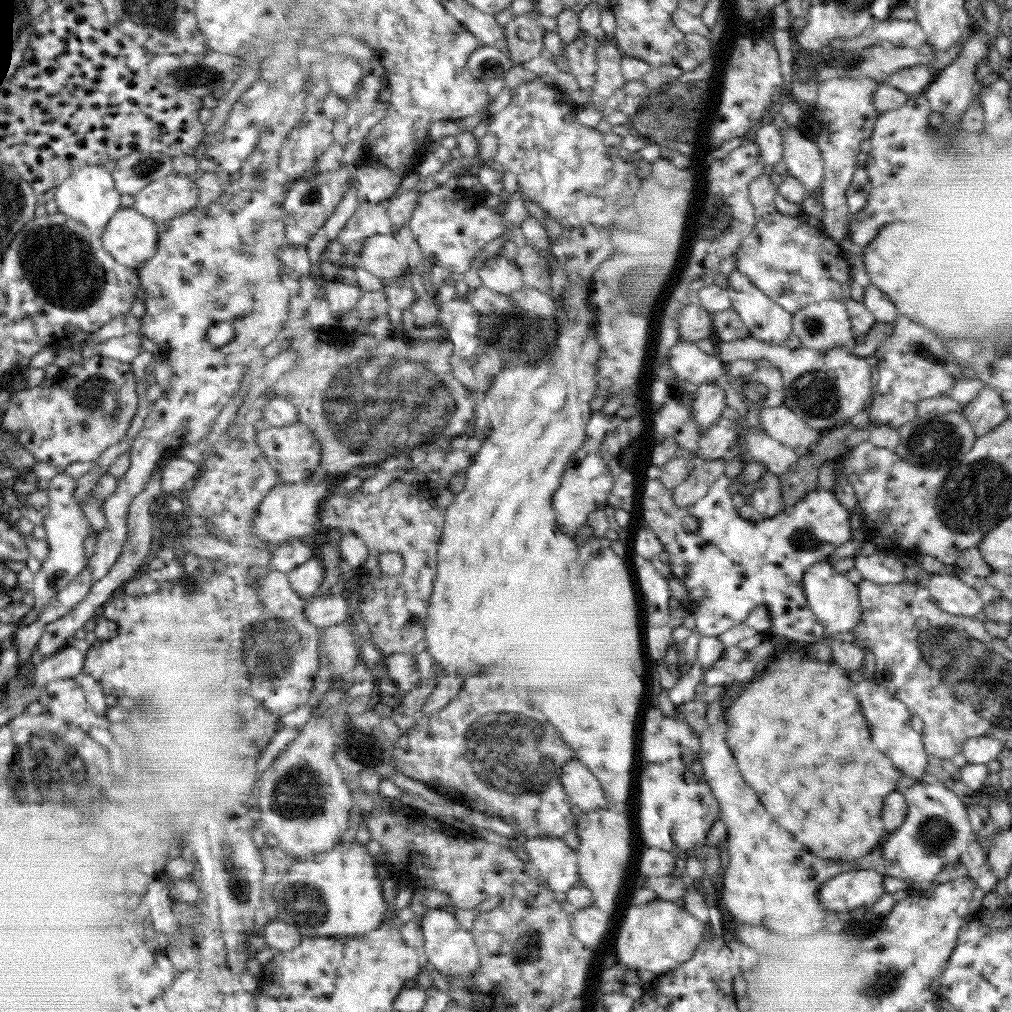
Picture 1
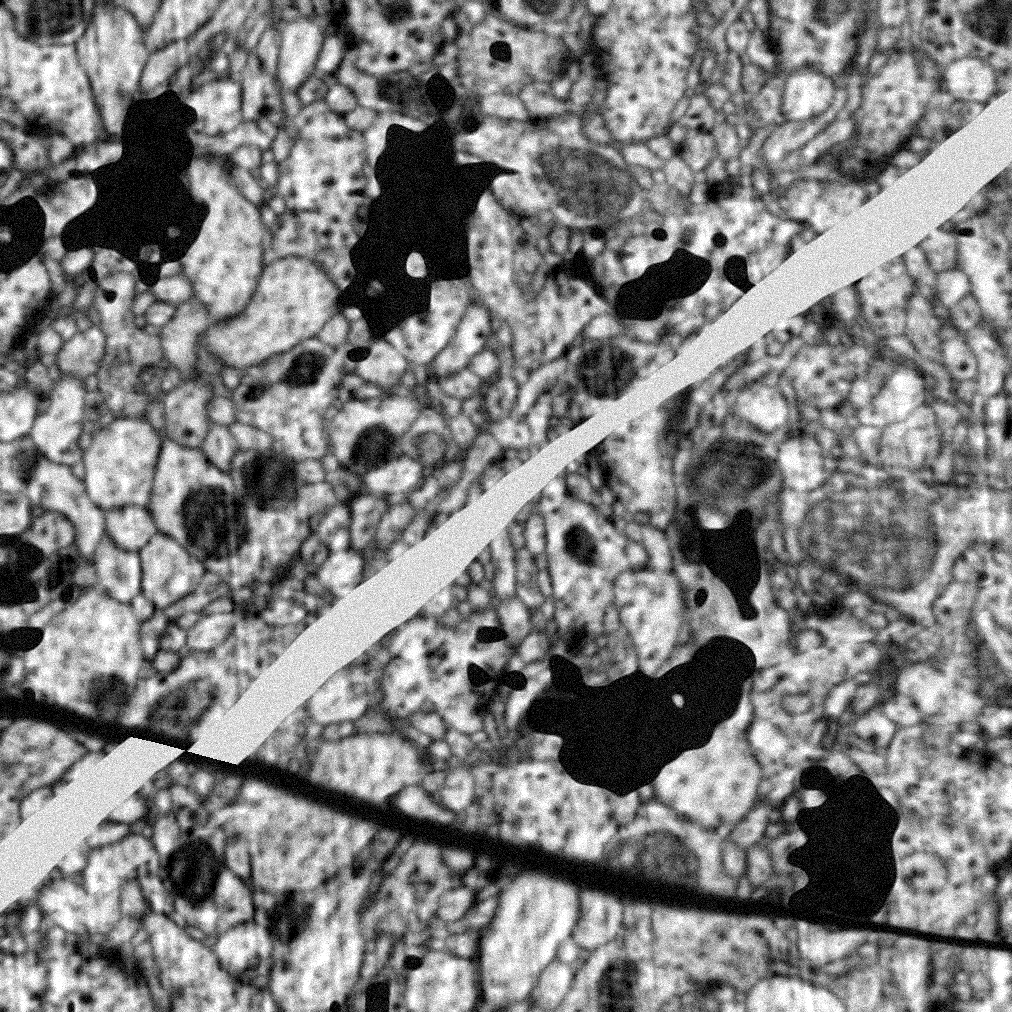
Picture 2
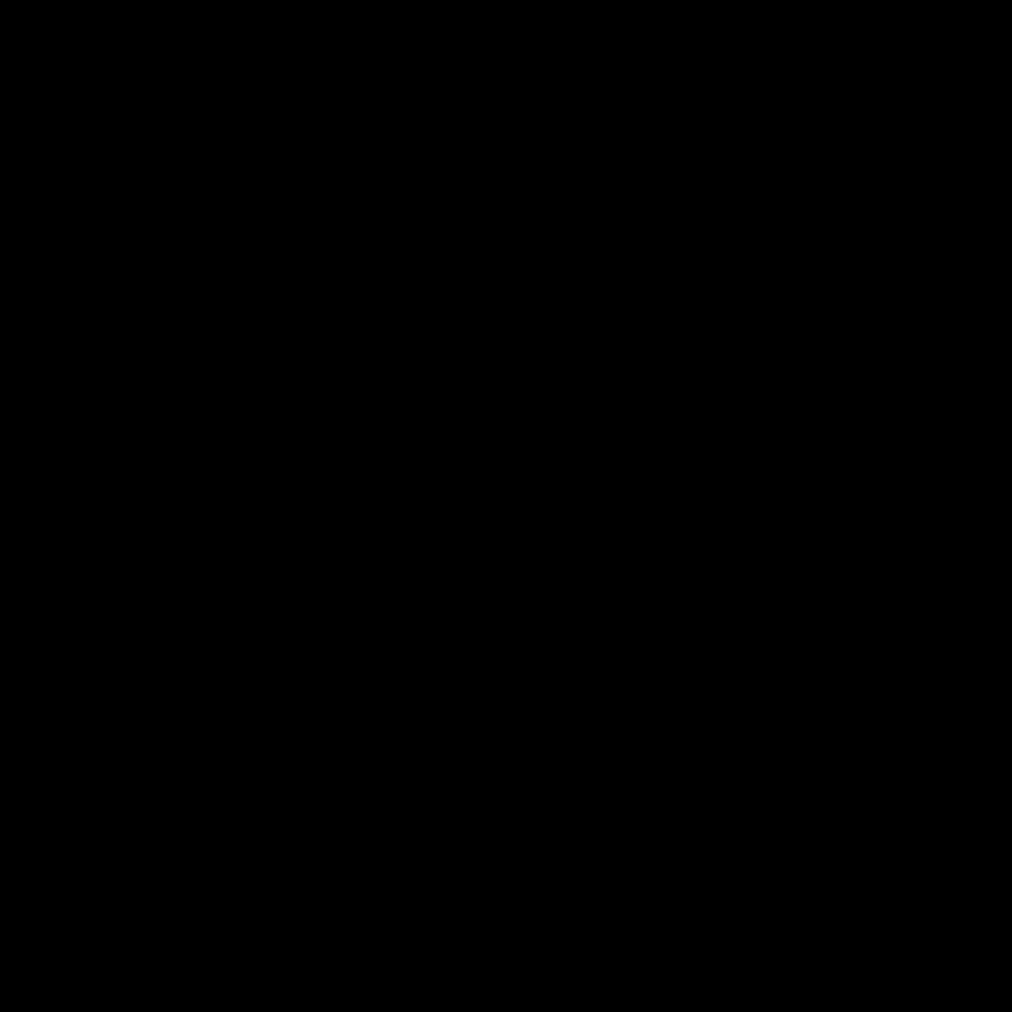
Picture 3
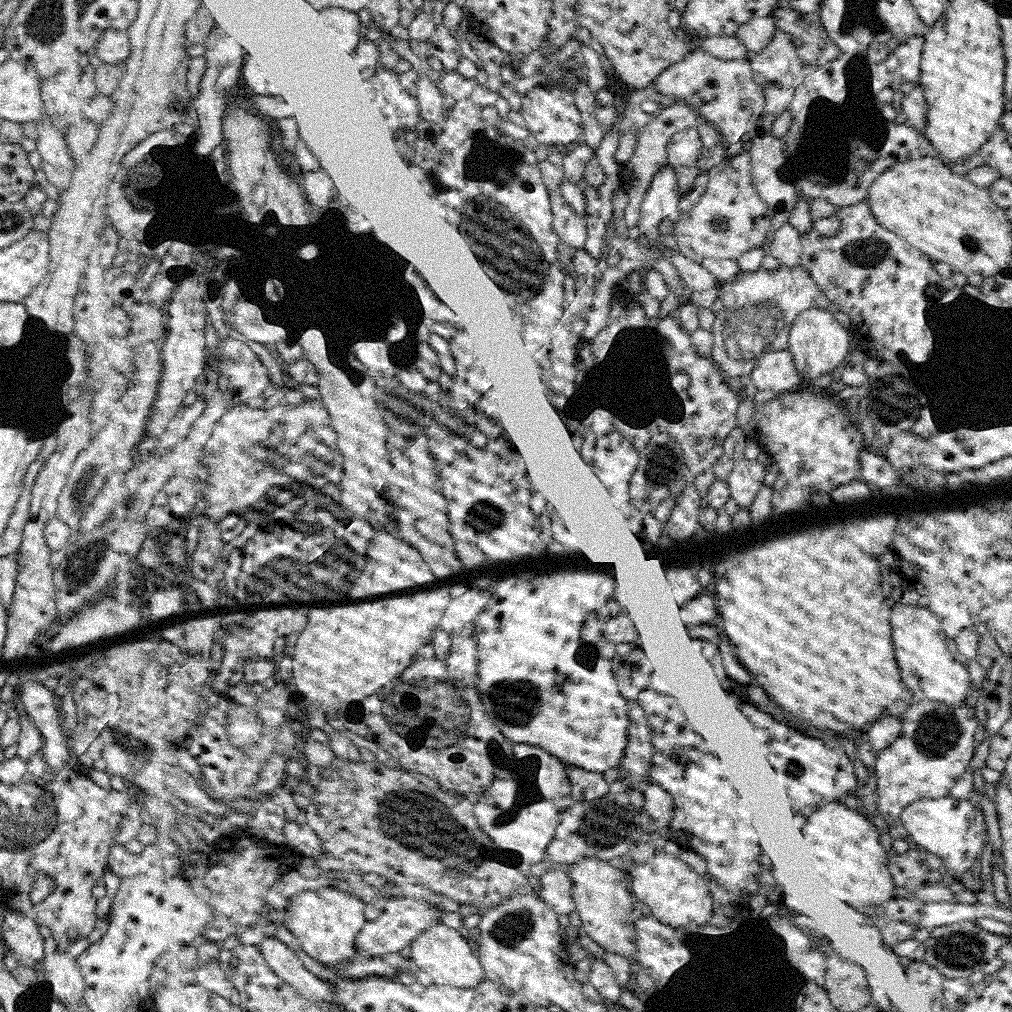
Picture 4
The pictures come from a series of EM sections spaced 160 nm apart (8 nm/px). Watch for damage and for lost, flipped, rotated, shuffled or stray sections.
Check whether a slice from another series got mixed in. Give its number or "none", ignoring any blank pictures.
none

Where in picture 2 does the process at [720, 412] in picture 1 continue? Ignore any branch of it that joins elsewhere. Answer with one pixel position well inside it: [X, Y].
[502, 585]

